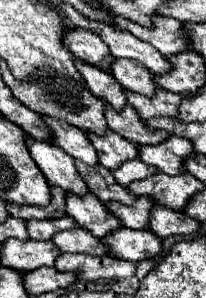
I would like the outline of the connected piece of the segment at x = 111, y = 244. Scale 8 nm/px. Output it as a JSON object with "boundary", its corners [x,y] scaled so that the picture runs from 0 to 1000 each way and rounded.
{"boundary":[[[573,765],[563,779],[544,779],[544,792],[505,799],[505,819],[524,819],[534,859],[631,879],[748,866],[786,839],[786,799],[757,792],[738,772]]]}

